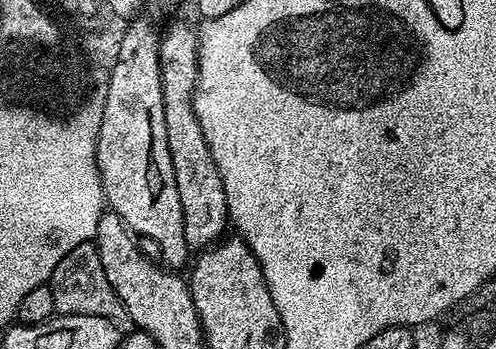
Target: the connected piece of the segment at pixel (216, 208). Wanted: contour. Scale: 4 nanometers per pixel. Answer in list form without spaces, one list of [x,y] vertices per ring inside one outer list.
[[[176,22],[168,31],[163,31],[160,39],[160,79],[166,116],[166,140],[170,148],[170,160],[174,164],[178,200],[182,200],[186,244],[199,252],[213,245],[229,229],[230,223],[222,176],[218,176],[218,164],[214,164],[214,156],[210,156],[206,136],[202,136],[202,124],[192,107],[192,93],[196,90],[196,81],[200,79],[197,41],[197,31],[193,27],[191,30],[184,22]]]

